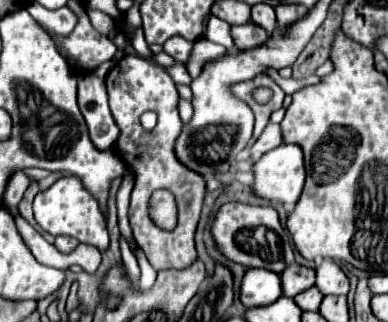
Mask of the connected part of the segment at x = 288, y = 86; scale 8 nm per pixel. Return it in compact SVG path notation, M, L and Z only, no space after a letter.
M267 69L266 73L271 76L275 82L281 87L281 89L285 92L286 95L292 95L293 93L301 90L302 88L309 86L309 85L315 85L320 83L320 77L317 75L311 75L309 78L305 79L294 79L294 78L282 78L278 71L275 69Z

